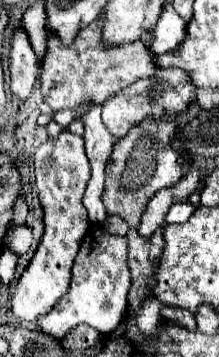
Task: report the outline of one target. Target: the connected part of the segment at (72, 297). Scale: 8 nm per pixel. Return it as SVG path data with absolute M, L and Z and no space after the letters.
M92 227L84 237L76 263L72 267L72 283L68 293L60 303L44 317L38 319L42 331L62 339L68 329L76 325L90 325L100 335L108 335L118 327L128 309L128 289L130 289L130 271L128 271L128 241L126 237L116 237L104 233L100 227Z

